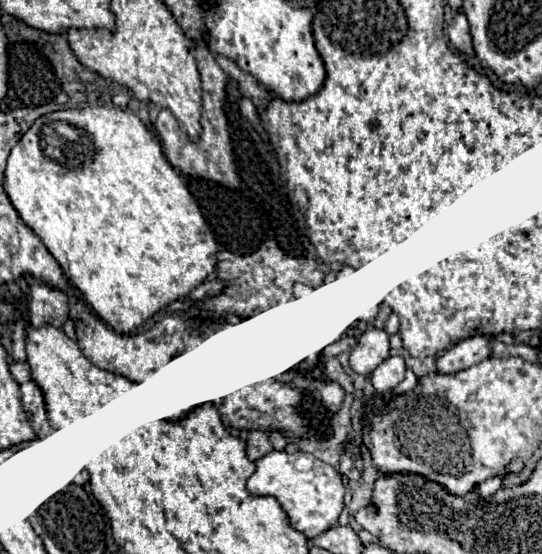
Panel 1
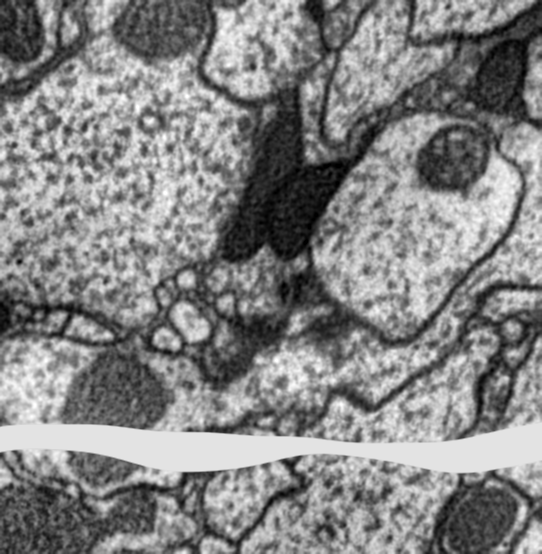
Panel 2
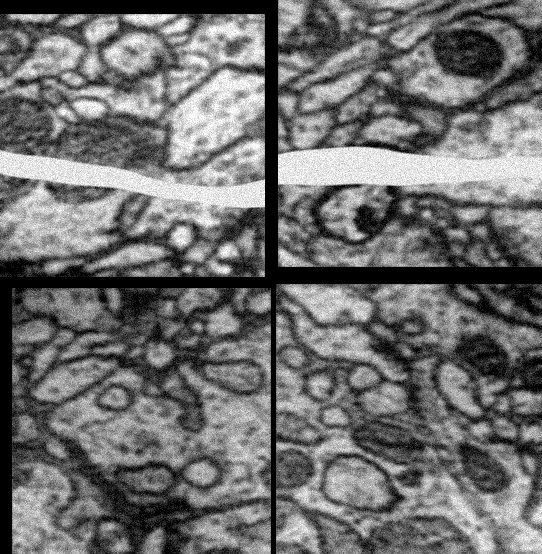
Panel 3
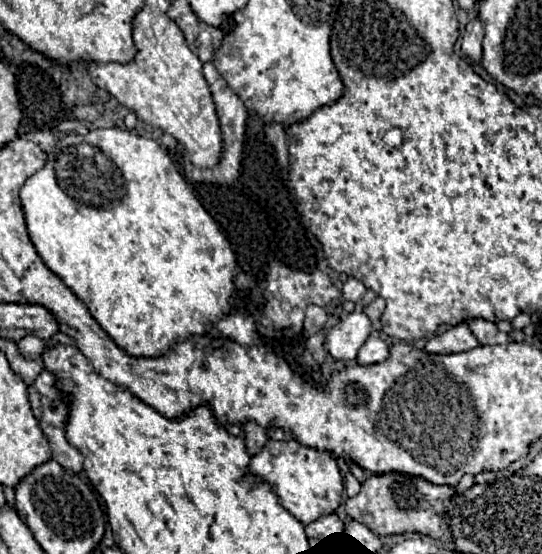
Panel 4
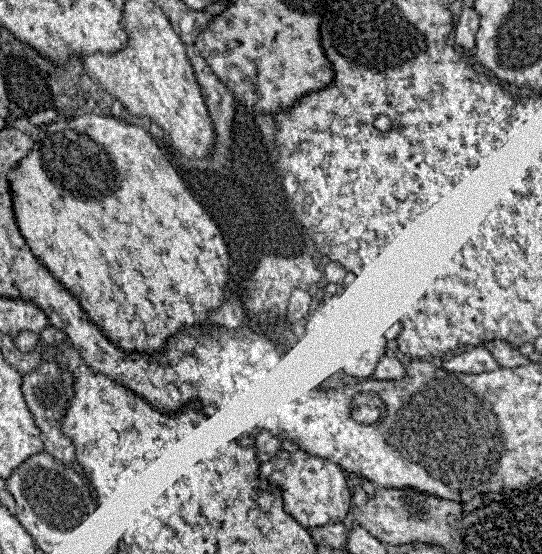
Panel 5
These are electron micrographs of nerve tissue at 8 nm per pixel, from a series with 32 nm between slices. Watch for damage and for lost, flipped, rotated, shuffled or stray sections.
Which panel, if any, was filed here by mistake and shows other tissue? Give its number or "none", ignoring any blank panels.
3

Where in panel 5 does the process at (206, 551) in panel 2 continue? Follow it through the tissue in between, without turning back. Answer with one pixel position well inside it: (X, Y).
(334, 536)

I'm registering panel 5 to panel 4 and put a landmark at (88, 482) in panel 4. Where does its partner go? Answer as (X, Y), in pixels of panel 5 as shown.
(77, 471)

